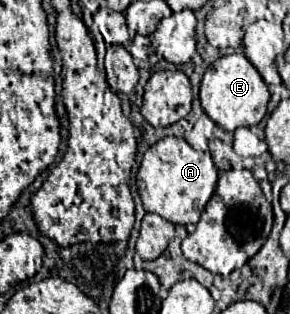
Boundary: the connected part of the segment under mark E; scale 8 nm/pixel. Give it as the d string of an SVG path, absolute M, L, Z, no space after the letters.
M232 53L216 59L202 77L200 103L204 107L204 113L224 131L236 131L242 125L258 125L266 115L268 101L268 85L264 83L258 69L242 53Z

